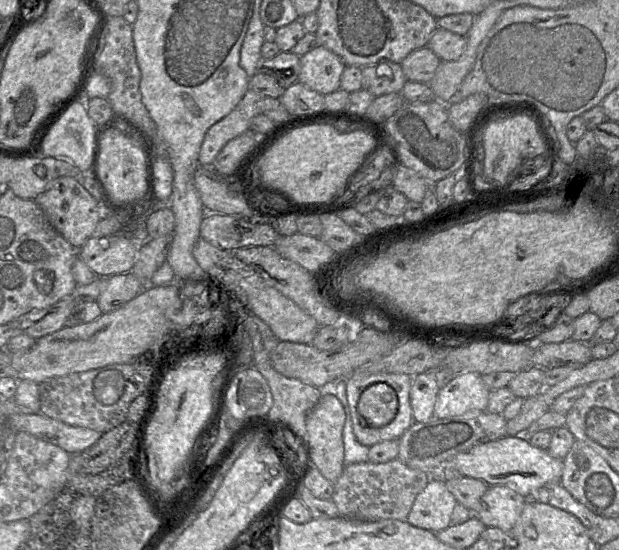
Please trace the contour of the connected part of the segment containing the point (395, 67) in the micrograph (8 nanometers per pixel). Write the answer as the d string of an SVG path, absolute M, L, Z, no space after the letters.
M381 60L361 68L362 89L374 97L390 93L400 93L407 81L399 63Z

